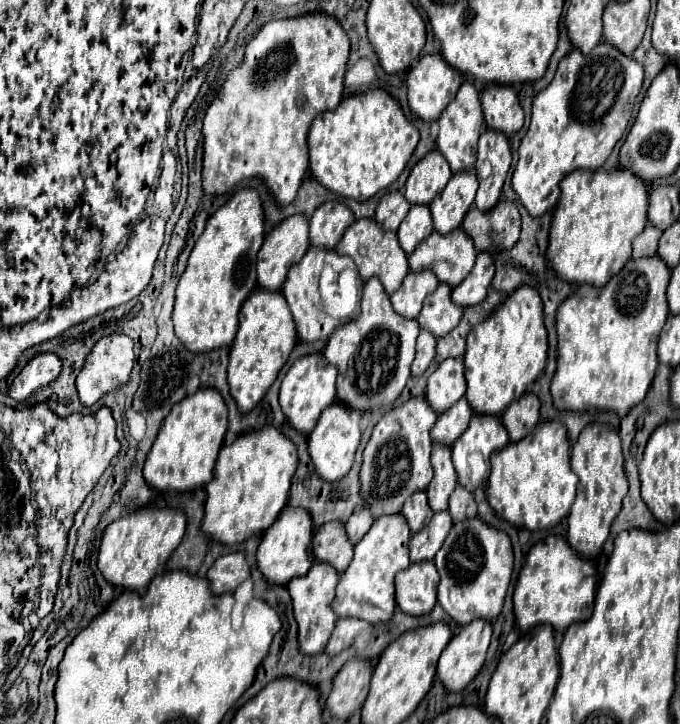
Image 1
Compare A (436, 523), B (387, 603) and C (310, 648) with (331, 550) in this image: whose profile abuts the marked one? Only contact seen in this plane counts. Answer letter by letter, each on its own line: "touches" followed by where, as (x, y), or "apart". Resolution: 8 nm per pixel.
A: apart
B: touches (350, 561)
C: touches (328, 563)

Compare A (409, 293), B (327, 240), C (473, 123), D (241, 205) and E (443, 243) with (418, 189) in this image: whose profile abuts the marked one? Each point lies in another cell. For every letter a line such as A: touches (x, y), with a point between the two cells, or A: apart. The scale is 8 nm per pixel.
A: apart
B: apart
C: touches (445, 159)
D: apart
E: apart

